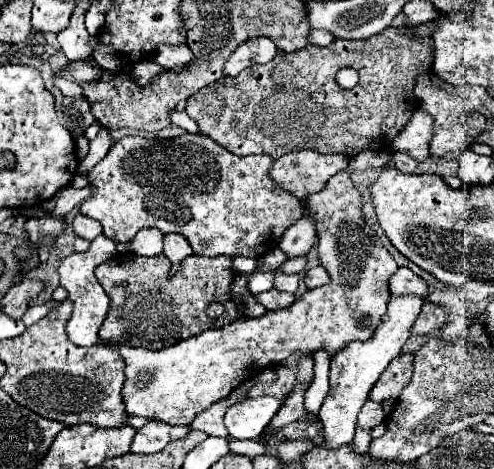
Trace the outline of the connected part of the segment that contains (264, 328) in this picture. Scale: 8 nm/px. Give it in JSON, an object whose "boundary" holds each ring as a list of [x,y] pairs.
{"boundary":[[[349,172],[335,174],[323,190],[307,196],[303,200],[303,212],[315,224],[319,260],[329,272],[331,282],[307,290],[289,308],[265,312],[259,318],[243,318],[217,330],[205,330],[159,352],[115,346],[127,364],[123,400],[131,416],[187,426],[199,412],[227,398],[237,386],[253,378],[255,372],[269,364],[281,364],[293,350],[315,352],[325,346],[329,354],[335,354],[351,340],[371,338],[391,300],[389,278],[399,266],[379,242],[375,228],[365,222],[361,194],[351,182]]]}

